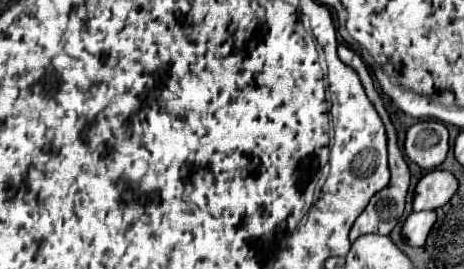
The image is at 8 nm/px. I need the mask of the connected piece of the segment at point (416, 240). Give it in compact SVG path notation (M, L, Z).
M413 212L403 226L403 236L407 236L407 242L411 246L423 246L433 224L437 220L435 212Z

